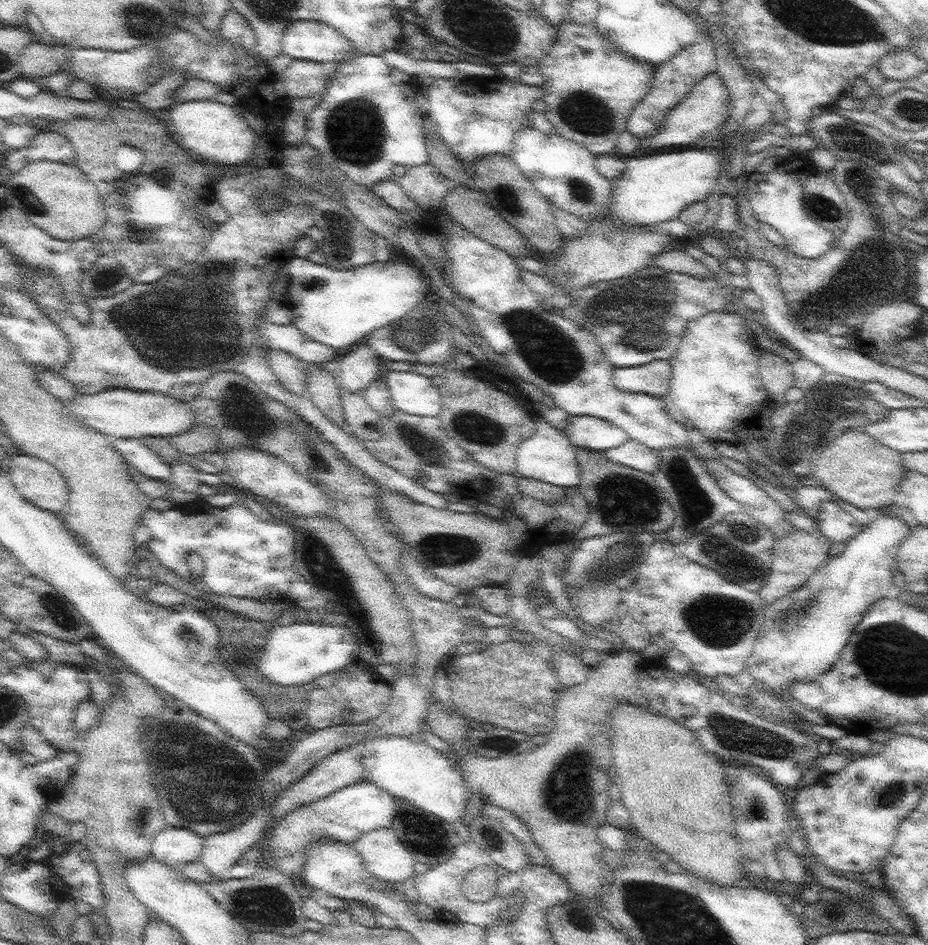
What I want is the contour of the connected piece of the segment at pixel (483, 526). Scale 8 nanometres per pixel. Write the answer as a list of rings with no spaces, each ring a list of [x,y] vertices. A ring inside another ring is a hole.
[[[385,484],[379,486],[379,510],[387,514],[389,524],[395,524],[399,530],[399,540],[409,546],[415,558],[431,570],[437,578],[457,586],[461,594],[475,590],[477,586],[503,586],[515,572],[517,562],[523,556],[533,556],[547,544],[563,544],[575,542],[575,534],[581,530],[589,516],[589,506],[585,496],[577,490],[577,486],[569,488],[563,504],[547,506],[539,500],[533,500],[523,494],[513,494],[511,504],[505,506],[503,520],[487,518],[479,512],[461,514],[451,510],[435,510],[431,506],[423,506],[411,502],[409,496],[397,494]]]

